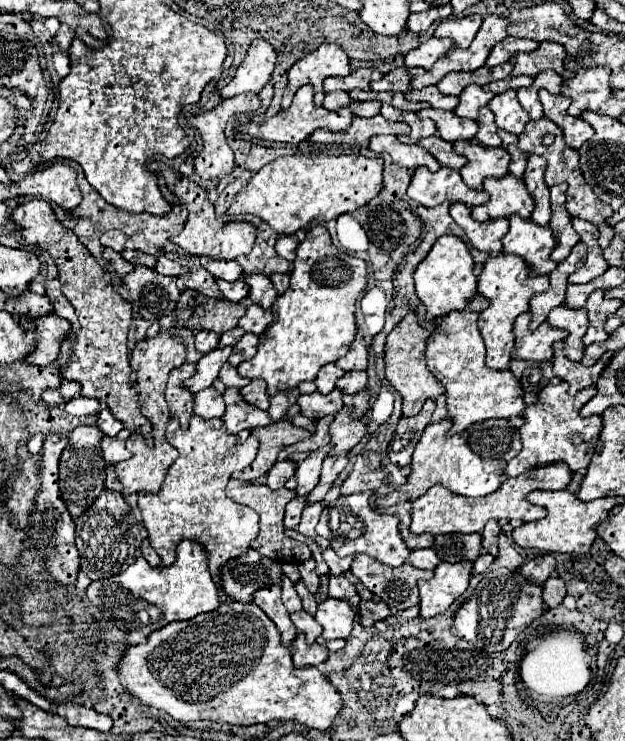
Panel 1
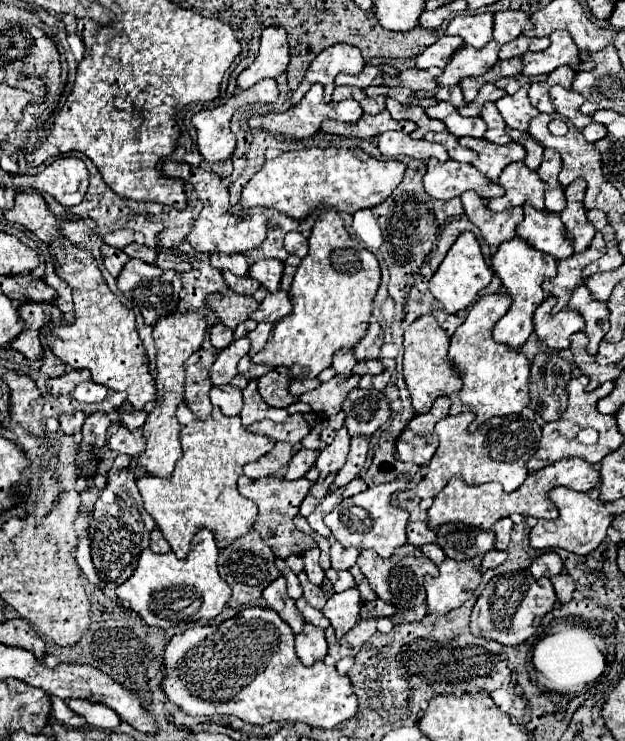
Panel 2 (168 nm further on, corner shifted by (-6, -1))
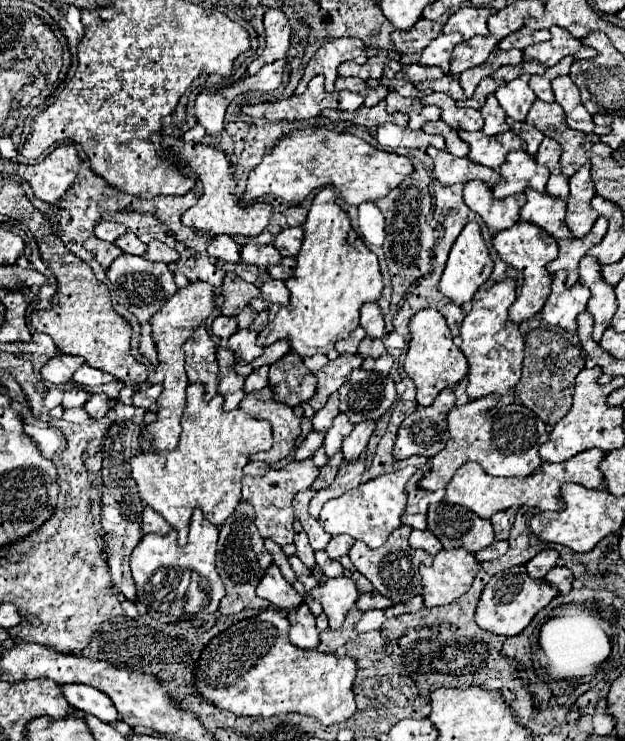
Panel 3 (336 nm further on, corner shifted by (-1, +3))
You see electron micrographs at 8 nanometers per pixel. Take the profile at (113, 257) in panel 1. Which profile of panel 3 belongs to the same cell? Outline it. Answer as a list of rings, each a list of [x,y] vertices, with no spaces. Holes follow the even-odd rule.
[[[90,236],[90,238],[84,242],[84,248],[94,256],[94,260],[96,260],[104,270],[122,254],[122,250],[118,250],[114,244],[104,242],[104,240],[98,240],[96,236]]]

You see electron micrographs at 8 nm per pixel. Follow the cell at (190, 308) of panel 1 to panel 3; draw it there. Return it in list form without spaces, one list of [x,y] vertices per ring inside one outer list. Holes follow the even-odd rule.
[[[226,272],[222,284],[222,314],[224,316],[238,316],[238,312],[252,300],[258,298],[260,288],[256,284],[248,284],[246,280],[238,278],[234,272]]]

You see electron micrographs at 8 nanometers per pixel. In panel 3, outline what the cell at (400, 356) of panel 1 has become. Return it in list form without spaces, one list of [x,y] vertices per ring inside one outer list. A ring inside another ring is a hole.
[[[426,308],[416,312],[410,320],[410,332],[412,332],[412,340],[410,340],[410,350],[406,354],[404,370],[416,384],[418,404],[430,406],[438,396],[438,392],[442,392],[448,386],[456,386],[466,376],[468,362],[462,350],[454,344],[446,318],[436,308]]]

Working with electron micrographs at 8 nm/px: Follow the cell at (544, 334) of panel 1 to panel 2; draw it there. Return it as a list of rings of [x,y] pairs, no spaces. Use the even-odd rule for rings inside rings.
[[[547,298],[533,314],[535,336],[551,350],[565,350],[569,348],[569,336],[583,330],[583,318],[573,310],[561,310],[551,316],[551,308],[555,306],[555,298]]]

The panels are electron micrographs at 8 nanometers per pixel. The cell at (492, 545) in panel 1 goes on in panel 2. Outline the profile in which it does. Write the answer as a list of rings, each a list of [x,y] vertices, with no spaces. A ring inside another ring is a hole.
[[[503,518],[503,520],[495,522],[495,526],[493,526],[493,532],[495,532],[495,548],[499,548],[499,550],[505,550],[507,548],[511,528],[513,528],[511,518]]]

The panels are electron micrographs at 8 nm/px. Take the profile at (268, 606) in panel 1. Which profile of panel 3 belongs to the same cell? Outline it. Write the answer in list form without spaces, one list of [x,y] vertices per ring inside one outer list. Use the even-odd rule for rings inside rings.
[[[276,564],[268,566],[264,578],[256,588],[256,594],[272,602],[284,614],[288,614],[290,610],[296,610],[302,604],[302,596],[292,588],[290,582],[286,582],[286,578],[280,574]]]

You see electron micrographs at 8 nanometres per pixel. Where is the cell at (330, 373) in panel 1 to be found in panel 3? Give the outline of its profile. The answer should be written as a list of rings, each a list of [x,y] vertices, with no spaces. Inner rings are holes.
[[[358,326],[356,330],[352,330],[352,334],[348,336],[348,338],[344,338],[344,340],[340,340],[340,342],[336,342],[336,350],[340,352],[340,354],[344,354],[344,352],[350,352],[350,354],[356,354],[356,350],[358,350],[358,344],[360,344],[360,340],[366,336],[366,332],[362,330],[362,326]]]

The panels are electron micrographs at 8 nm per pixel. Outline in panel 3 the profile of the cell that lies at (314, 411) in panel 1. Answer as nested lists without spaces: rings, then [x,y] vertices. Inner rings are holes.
[[[340,354],[336,360],[328,362],[318,374],[318,390],[314,394],[314,398],[308,402],[316,412],[320,408],[324,408],[326,400],[330,398],[330,394],[334,394],[350,376],[350,372],[354,368],[360,368],[364,362],[364,358],[360,354]]]

